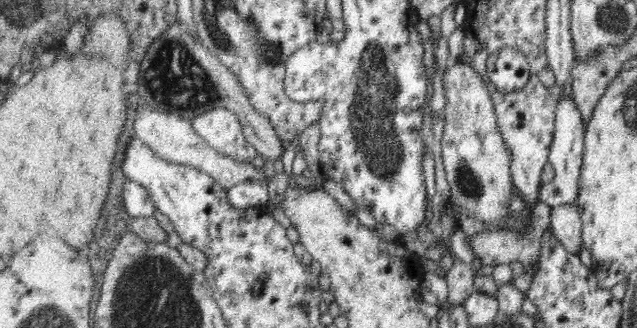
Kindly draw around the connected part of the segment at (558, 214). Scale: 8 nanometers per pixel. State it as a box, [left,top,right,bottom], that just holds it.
[551,204,582,256]

